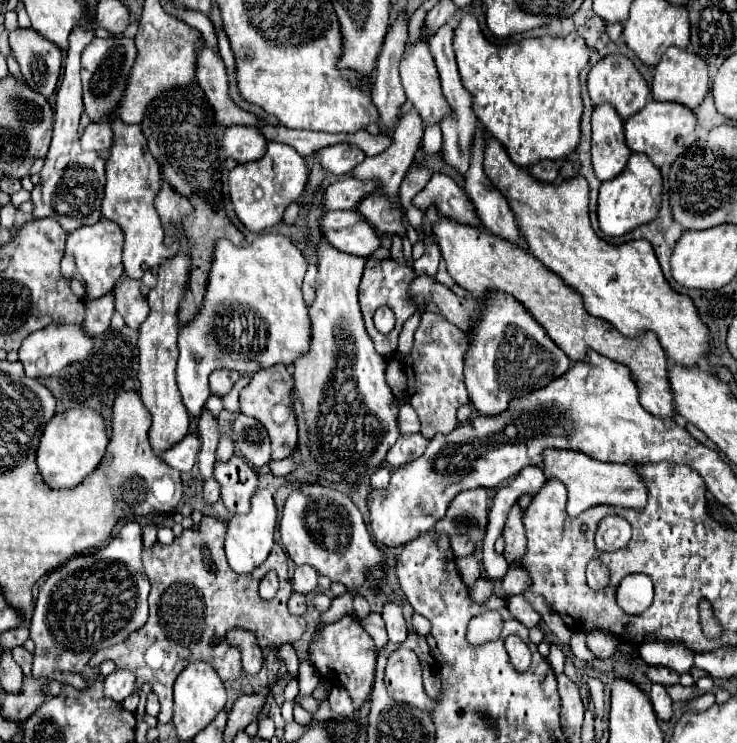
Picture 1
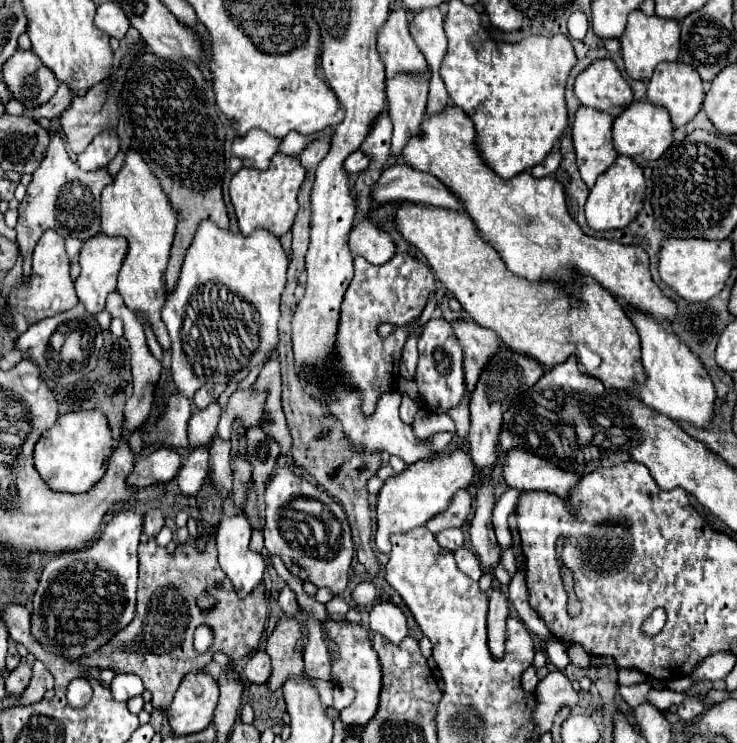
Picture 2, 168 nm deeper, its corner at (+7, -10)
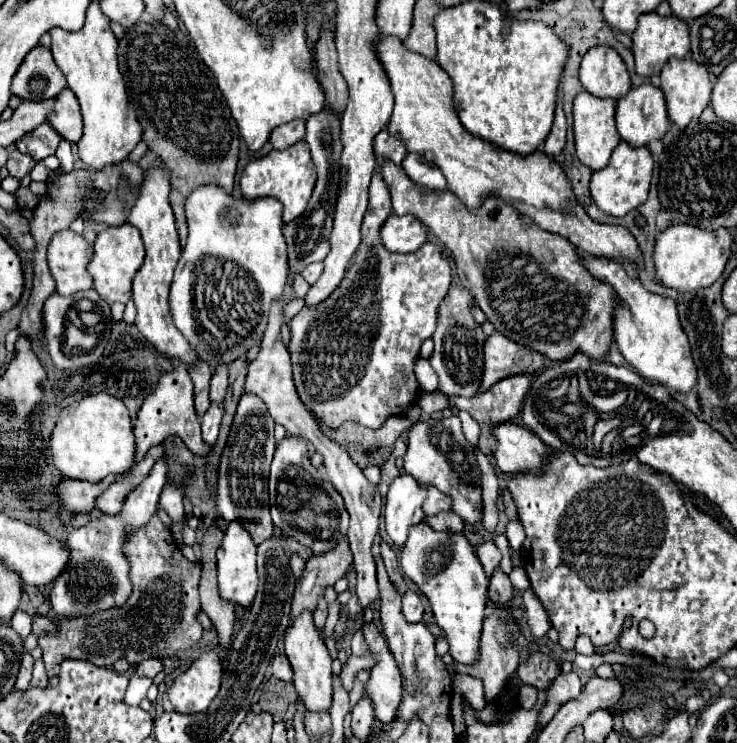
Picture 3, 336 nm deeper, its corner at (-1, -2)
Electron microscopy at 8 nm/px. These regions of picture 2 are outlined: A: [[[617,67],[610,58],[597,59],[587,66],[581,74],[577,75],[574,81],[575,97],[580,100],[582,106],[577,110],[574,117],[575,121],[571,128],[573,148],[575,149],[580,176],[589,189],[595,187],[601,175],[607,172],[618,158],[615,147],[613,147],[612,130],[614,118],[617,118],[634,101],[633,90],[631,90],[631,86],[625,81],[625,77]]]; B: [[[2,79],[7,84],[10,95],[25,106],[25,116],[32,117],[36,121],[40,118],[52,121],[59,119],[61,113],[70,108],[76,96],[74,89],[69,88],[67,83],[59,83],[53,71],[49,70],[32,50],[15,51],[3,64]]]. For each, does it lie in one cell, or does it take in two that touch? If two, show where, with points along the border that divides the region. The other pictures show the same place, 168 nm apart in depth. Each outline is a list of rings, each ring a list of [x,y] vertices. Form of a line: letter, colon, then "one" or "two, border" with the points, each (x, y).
A: two, border (582, 106), (586, 105), (595, 107), (600, 111), (606, 111), (613, 119)
B: two, border (59, 83), (56, 92), (47, 101), (37, 107), (26, 109)

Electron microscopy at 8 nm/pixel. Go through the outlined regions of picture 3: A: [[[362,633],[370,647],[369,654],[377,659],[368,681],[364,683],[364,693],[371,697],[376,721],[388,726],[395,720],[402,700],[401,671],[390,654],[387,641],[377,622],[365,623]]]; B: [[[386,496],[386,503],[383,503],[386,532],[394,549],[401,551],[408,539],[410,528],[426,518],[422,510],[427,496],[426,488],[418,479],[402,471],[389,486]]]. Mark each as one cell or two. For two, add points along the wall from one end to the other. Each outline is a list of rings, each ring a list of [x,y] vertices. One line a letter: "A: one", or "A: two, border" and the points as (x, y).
A: one
B: one

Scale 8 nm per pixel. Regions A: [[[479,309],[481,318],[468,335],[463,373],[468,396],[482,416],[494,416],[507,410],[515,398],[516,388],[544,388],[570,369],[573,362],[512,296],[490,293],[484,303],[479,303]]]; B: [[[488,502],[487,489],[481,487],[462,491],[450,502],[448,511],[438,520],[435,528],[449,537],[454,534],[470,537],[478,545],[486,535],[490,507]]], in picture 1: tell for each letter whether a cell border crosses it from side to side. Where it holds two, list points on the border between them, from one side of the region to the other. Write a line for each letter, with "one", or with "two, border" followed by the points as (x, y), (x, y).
A: one
B: one

